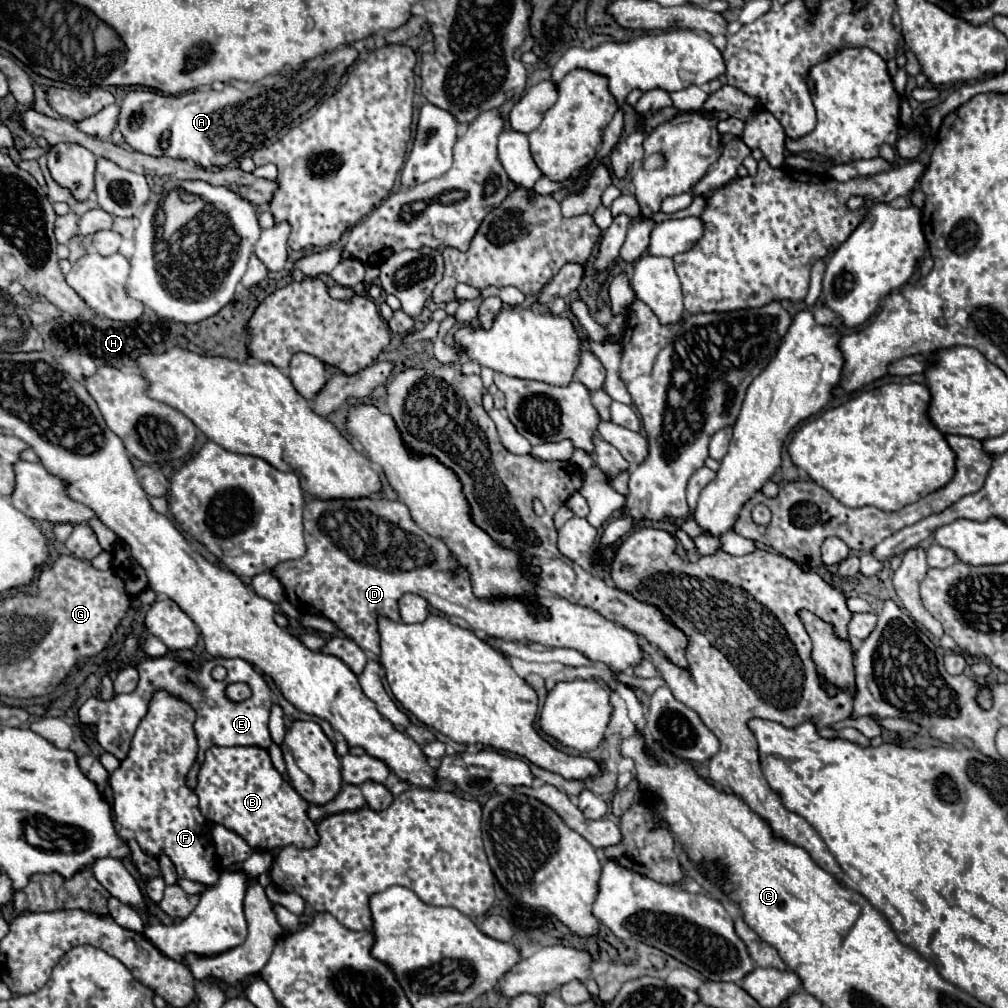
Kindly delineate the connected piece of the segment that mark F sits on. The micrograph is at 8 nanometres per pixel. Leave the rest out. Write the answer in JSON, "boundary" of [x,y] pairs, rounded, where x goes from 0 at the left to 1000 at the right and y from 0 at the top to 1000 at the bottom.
{"boundary":[[[157,686],[131,733],[127,751],[121,755],[121,761],[109,769],[109,781],[113,787],[115,814],[133,824],[143,846],[157,850],[159,844],[163,844],[175,858],[177,870],[210,880],[218,866],[206,826],[206,813],[196,803],[194,787],[183,775],[196,747],[194,729],[190,725],[192,713],[194,707],[187,697],[165,686]]]}

